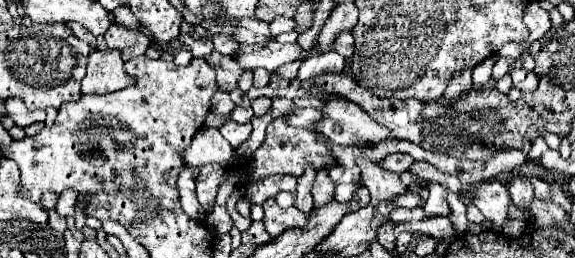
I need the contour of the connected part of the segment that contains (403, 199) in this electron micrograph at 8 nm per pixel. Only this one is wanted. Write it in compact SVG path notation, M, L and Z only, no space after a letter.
M411 190L405 194L399 194L395 198L395 204L401 208L415 208L415 206L419 206L419 202L421 202L421 196L417 192L411 192Z

